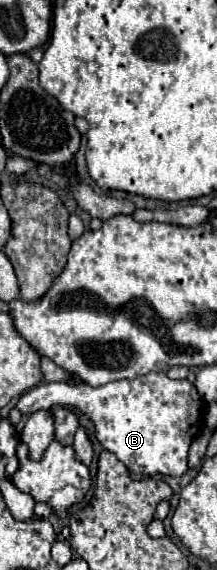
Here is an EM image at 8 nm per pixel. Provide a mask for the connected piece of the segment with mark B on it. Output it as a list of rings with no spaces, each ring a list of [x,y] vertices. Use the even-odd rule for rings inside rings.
[[[145,374],[135,380],[119,380],[109,382],[105,386],[89,386],[85,382],[69,384],[69,380],[61,382],[41,382],[33,390],[27,390],[19,402],[17,408],[21,414],[33,414],[37,410],[49,410],[51,406],[69,406],[77,408],[81,414],[85,414],[95,424],[95,438],[99,444],[113,452],[119,462],[127,466],[129,472],[141,474],[141,476],[183,476],[187,472],[187,454],[193,438],[201,430],[201,396],[197,394],[195,384],[189,380],[171,380],[167,374]]]

